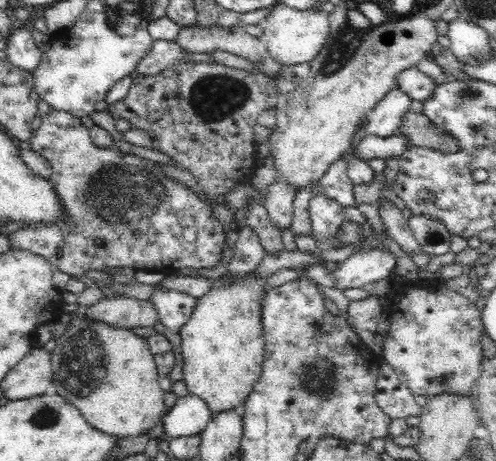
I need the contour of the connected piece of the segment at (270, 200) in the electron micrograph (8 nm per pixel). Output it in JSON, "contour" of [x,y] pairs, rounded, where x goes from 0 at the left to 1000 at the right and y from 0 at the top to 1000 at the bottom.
{"contour":[[[556,388],[538,403],[530,445],[538,451],[548,486],[563,495],[583,495],[591,471],[591,438],[597,419],[595,403],[575,390]]]}

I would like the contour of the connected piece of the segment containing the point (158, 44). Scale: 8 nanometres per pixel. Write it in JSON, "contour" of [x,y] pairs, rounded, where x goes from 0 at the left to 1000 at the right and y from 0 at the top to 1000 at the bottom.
{"contour":[[[313,87],[310,100],[306,100],[306,108],[302,108],[302,117],[294,119],[278,137],[276,152],[282,163],[310,165],[313,161],[327,156],[327,152],[331,152],[333,148],[349,145],[353,139],[377,137],[379,132],[395,134],[389,130],[381,130],[379,126],[379,111],[375,111],[375,106],[367,106],[353,87]]]}

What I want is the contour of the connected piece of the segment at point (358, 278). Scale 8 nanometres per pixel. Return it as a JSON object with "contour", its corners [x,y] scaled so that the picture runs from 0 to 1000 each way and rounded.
{"contour":[[[748,538],[722,544],[706,560],[681,570],[673,590],[677,625],[728,625],[732,618],[786,607],[794,601],[800,562],[794,551],[774,540]]]}

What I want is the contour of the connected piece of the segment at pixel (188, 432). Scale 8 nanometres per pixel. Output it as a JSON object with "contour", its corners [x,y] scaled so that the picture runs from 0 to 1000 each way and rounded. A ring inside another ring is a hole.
{"contour":[[[379,852],[359,861],[353,876],[339,881],[331,896],[329,922],[339,950],[387,946],[415,928],[425,894],[407,863]]]}

